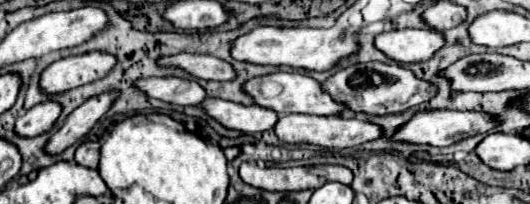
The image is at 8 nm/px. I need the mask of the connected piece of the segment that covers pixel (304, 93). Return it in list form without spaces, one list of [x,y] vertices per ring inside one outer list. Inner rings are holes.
[[[297,71],[291,73],[273,73],[273,75],[265,75],[265,77],[257,77],[245,83],[245,91],[255,99],[257,105],[261,107],[269,107],[273,111],[277,111],[279,115],[289,115],[289,113],[307,113],[307,115],[339,115],[343,111],[347,111],[345,103],[335,101],[323,87],[319,81],[315,81],[309,75],[301,75]]]

